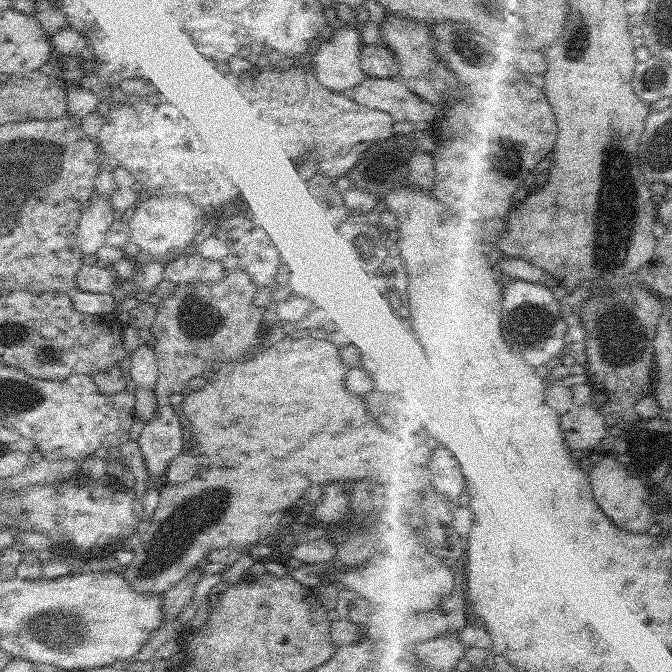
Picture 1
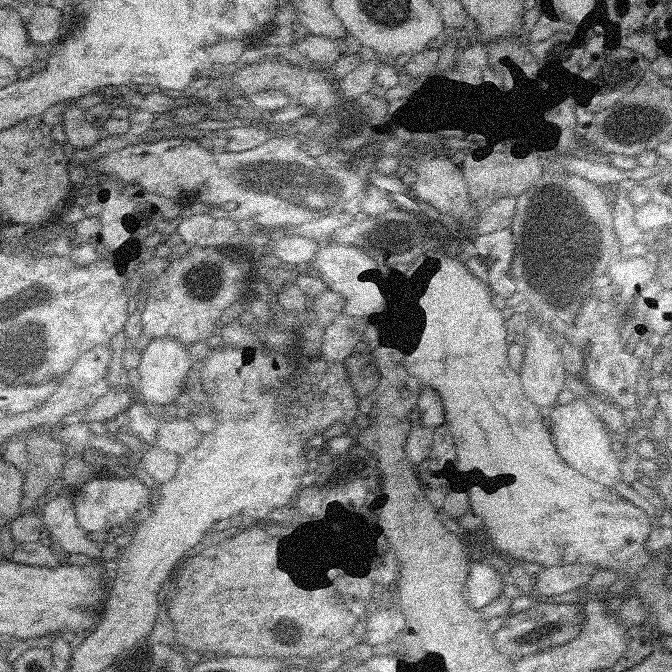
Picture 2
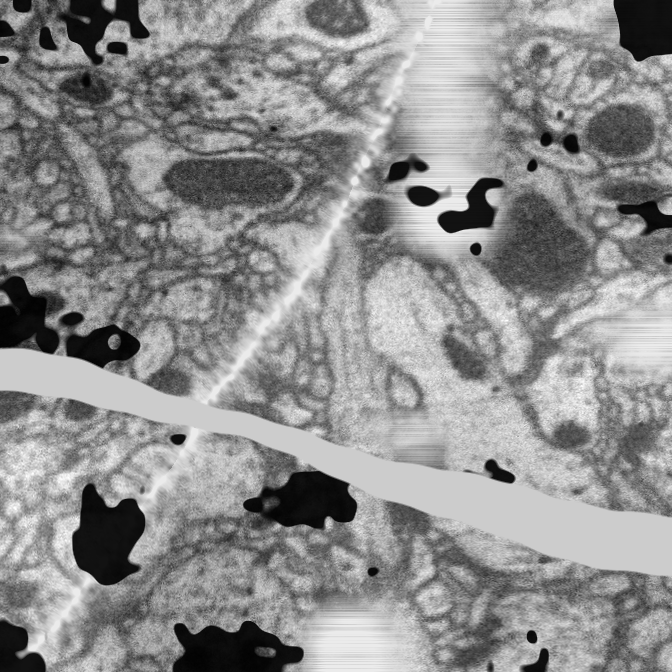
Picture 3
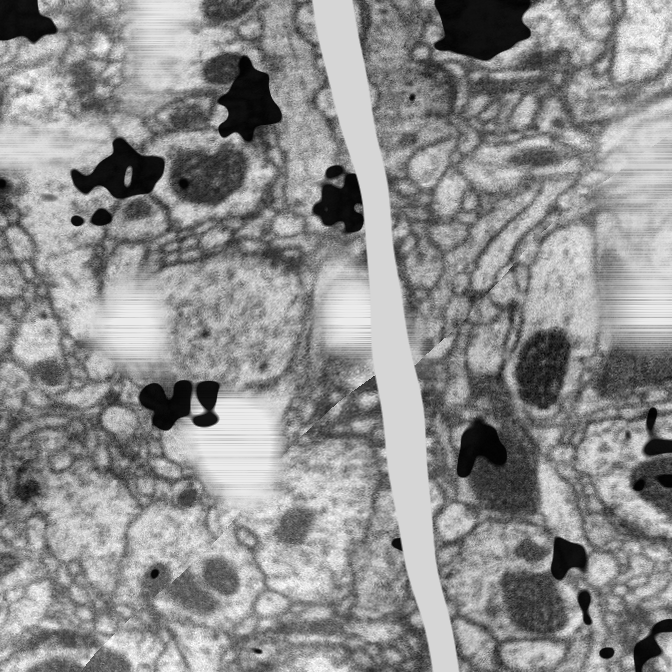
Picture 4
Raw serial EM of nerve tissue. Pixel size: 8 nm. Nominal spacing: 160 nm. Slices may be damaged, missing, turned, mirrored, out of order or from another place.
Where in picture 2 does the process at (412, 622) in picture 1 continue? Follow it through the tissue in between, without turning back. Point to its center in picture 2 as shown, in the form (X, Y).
(384, 628)

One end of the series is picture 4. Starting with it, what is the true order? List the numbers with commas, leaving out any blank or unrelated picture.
4, 3, 2, 1

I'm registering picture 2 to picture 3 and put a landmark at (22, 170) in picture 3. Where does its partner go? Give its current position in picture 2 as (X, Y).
(37, 172)

